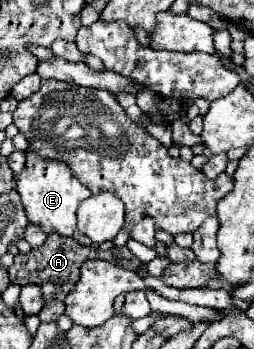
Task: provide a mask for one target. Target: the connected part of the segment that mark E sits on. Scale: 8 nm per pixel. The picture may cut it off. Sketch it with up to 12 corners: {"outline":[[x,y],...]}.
{"outline":[[28,151],[16,177],[26,217],[72,237],[92,193],[64,163]]}

